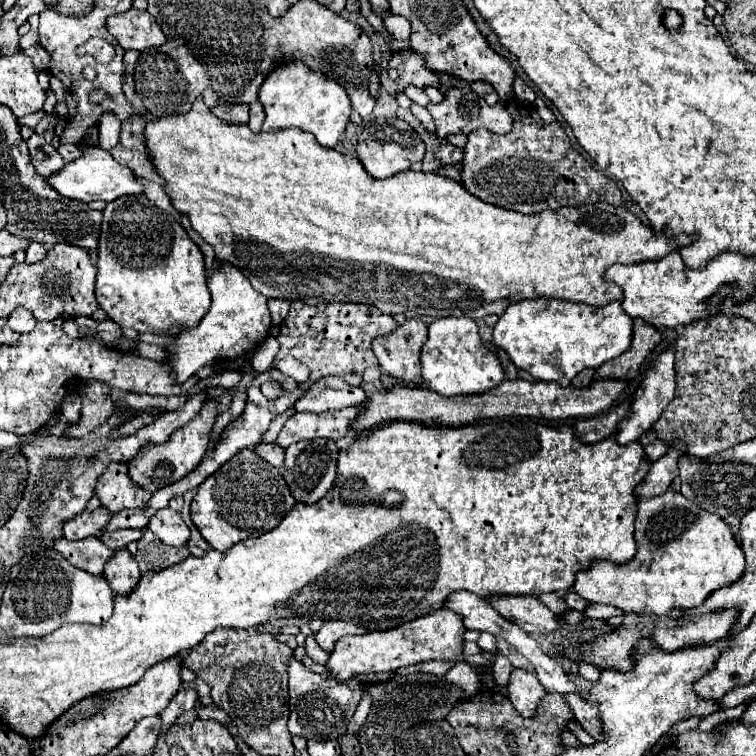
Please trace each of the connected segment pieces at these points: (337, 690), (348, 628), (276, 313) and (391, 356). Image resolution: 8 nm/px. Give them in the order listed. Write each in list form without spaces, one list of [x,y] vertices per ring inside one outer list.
[[[293,656],[289,660],[289,698],[289,732],[293,736],[297,734],[307,740],[335,740],[347,732],[347,724],[361,700],[361,684],[357,680],[339,684],[339,680],[323,678]]]
[[[327,620],[319,628],[319,632],[313,634],[313,638],[327,654],[331,654],[331,648],[335,648],[339,638],[343,638],[347,634],[363,634],[363,632],[367,632],[367,628],[363,628],[363,626],[355,626],[355,624],[343,622],[343,620]]]
[[[269,300],[269,312],[271,312],[271,320],[273,324],[281,324],[283,318],[289,312],[289,300]]]
[[[409,318],[389,336],[375,338],[371,348],[385,374],[421,384],[419,352],[423,340],[427,340],[427,326],[419,318]]]

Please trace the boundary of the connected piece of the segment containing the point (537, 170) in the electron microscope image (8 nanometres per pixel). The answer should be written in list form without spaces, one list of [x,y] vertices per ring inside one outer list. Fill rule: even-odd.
[[[511,98],[505,102],[507,110],[513,116],[513,128],[511,132],[499,136],[487,130],[477,130],[469,134],[467,146],[465,146],[465,158],[463,158],[463,180],[465,188],[481,198],[483,202],[489,202],[499,208],[517,210],[521,214],[537,214],[547,208],[563,208],[563,206],[581,206],[581,204],[595,204],[597,200],[607,200],[613,206],[621,204],[621,190],[617,182],[605,178],[603,174],[597,174],[597,170],[579,154],[573,150],[569,136],[563,132],[561,124],[545,124],[537,110],[517,98]]]

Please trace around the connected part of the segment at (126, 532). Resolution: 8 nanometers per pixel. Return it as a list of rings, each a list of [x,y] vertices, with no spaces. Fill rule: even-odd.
[[[123,528],[123,530],[115,530],[115,532],[103,532],[99,536],[99,540],[103,544],[107,544],[111,550],[117,550],[121,546],[127,546],[129,542],[133,540],[139,540],[141,538],[141,530],[129,530],[129,528]]]

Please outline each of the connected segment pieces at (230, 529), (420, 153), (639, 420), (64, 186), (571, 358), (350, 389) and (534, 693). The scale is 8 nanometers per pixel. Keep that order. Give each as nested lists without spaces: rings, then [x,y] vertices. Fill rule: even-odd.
[[[247,448],[245,458],[235,456],[233,460],[223,464],[213,476],[209,476],[197,488],[197,496],[191,502],[191,520],[197,526],[197,530],[201,532],[201,536],[209,542],[211,548],[225,552],[233,544],[237,544],[245,538],[255,538],[255,536],[261,536],[261,534],[273,530],[293,506],[295,506],[295,498],[291,496],[291,492],[289,492],[283,476],[279,474],[279,470],[273,468],[271,464],[267,464],[265,460],[261,460],[253,448]]]
[[[399,118],[387,120],[373,120],[373,124],[365,124],[359,144],[357,144],[357,158],[365,166],[365,170],[375,178],[389,178],[397,172],[409,170],[415,162],[421,162],[425,156],[425,142],[417,136],[417,132]]]
[[[671,344],[669,348],[665,348],[663,352],[657,354],[657,358],[645,370],[637,394],[639,396],[637,396],[637,400],[631,402],[631,410],[629,410],[627,418],[621,420],[621,424],[617,428],[619,444],[629,444],[629,442],[639,440],[639,436],[653,426],[653,422],[661,416],[663,408],[667,408],[667,404],[673,400],[673,396],[675,396],[675,344]]]
[[[97,146],[83,150],[83,156],[79,160],[65,164],[63,170],[47,176],[45,180],[61,196],[73,198],[73,200],[79,200],[79,202],[93,202],[93,200],[111,202],[111,200],[125,196],[125,194],[143,194],[143,186],[135,180],[135,174],[129,168],[119,166],[109,152],[105,152]]]
[[[537,298],[537,300],[521,300],[511,304],[495,324],[493,340],[499,348],[503,348],[509,354],[509,358],[517,368],[529,372],[533,378],[567,386],[583,368],[599,368],[607,360],[621,356],[631,346],[631,336],[633,336],[631,328],[633,328],[633,320],[623,312],[617,300],[603,308],[595,308],[581,302]]]
[[[337,376],[315,382],[293,406],[295,412],[327,412],[347,406],[357,406],[367,400],[361,386],[349,386]]]
[[[513,668],[509,684],[507,684],[507,696],[513,702],[515,710],[521,716],[533,716],[537,704],[545,696],[545,688],[537,680],[533,672],[527,672],[523,668]]]

